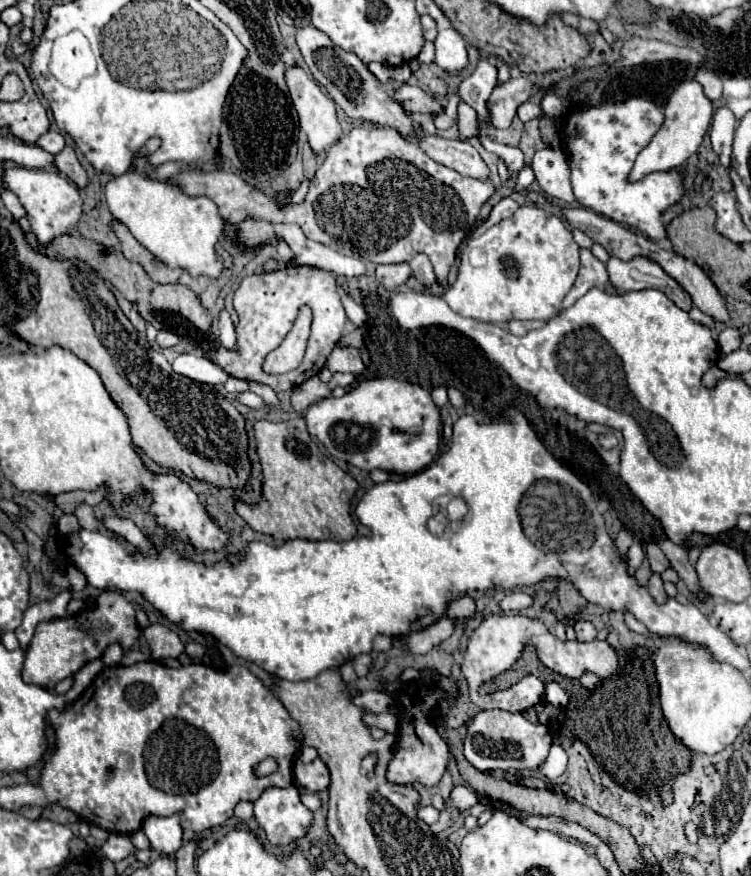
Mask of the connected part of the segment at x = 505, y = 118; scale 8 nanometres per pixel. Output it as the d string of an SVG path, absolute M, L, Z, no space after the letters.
M527 76L511 78L507 84L495 86L495 90L487 100L491 126L509 128L519 104L523 104L531 94L537 94L537 92L539 88L531 86L531 80Z

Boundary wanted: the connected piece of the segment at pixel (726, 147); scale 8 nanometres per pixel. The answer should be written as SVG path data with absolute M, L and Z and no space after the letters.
M723 106L713 116L711 142L713 142L713 150L719 154L721 164L725 168L729 168L731 164L733 132L735 132L735 116L727 106Z

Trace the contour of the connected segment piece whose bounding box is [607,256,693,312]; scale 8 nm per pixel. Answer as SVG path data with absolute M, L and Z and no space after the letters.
M611 256L607 262L607 272L609 272L609 282L617 288L619 294L655 288L667 292L667 298L673 300L685 312L689 312L693 306L691 296L669 274L665 274L659 264L643 256L635 256L627 262Z

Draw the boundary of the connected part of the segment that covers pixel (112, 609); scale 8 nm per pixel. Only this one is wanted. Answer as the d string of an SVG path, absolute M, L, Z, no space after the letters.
M101 592L97 598L97 606L89 612L79 612L75 616L41 622L35 628L35 636L27 648L25 664L23 664L23 680L27 684L37 684L41 688L53 690L57 682L73 676L87 662L101 658L103 650L111 642L119 642L123 650L129 650L139 636L139 628L135 624L135 608L121 596L121 592Z

